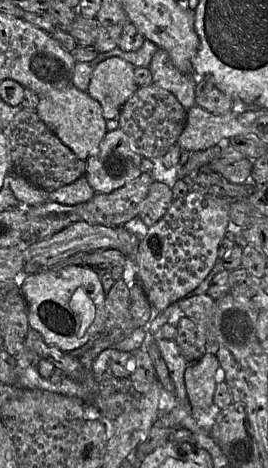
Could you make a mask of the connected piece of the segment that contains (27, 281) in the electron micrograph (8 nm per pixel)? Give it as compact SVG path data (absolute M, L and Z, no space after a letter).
M71 265L41 270L26 276L21 285L27 304L30 328L36 330L47 344L54 345L66 353L82 348L104 329L106 294L96 271L88 267L93 266Z

